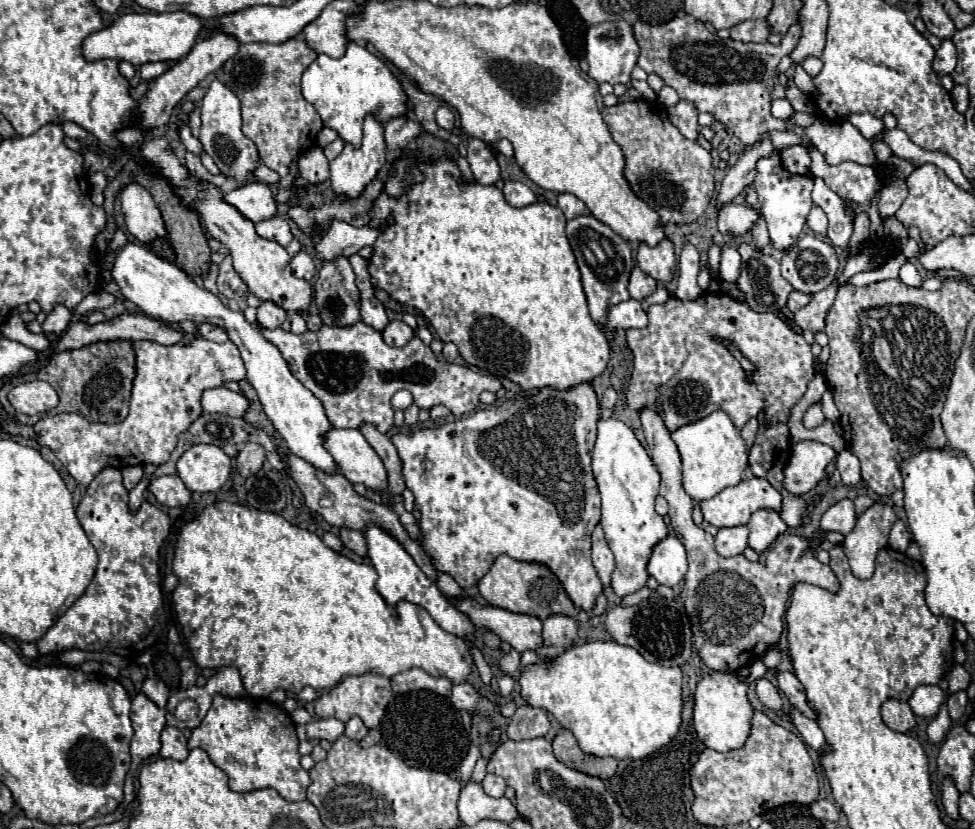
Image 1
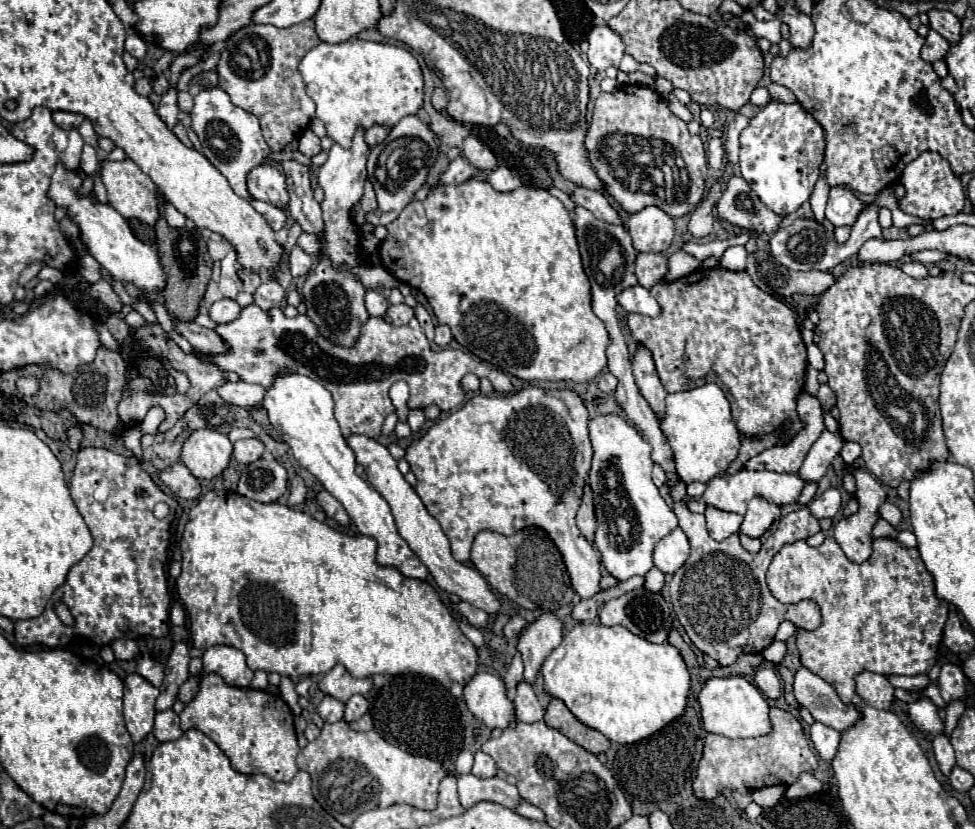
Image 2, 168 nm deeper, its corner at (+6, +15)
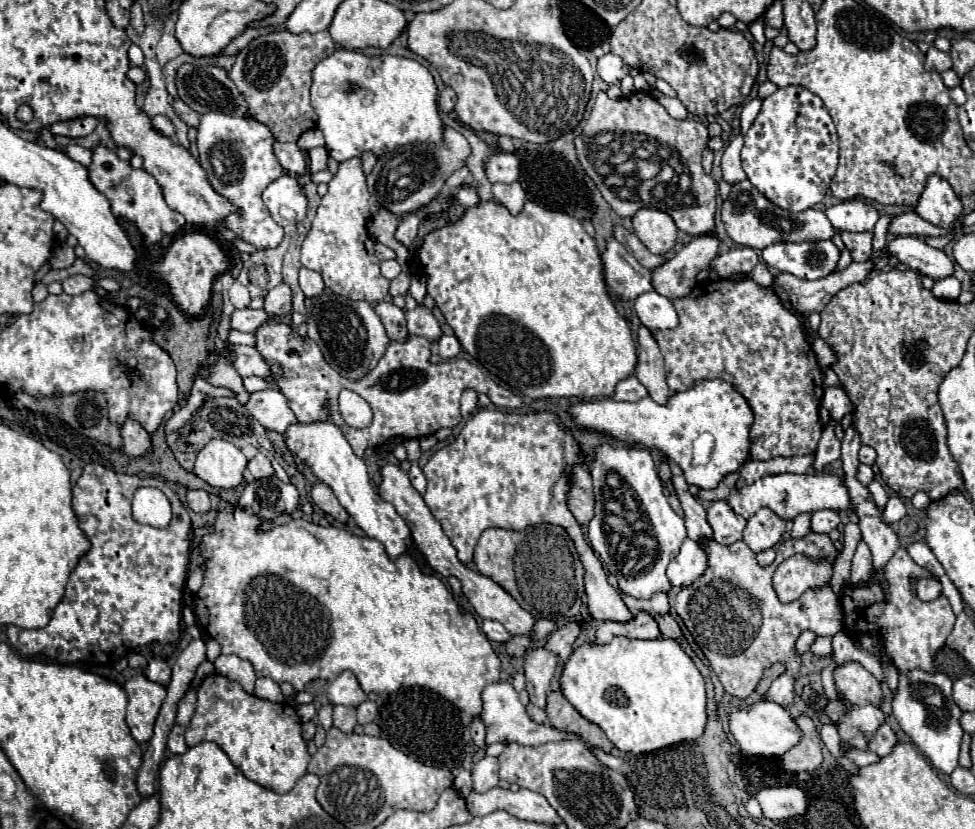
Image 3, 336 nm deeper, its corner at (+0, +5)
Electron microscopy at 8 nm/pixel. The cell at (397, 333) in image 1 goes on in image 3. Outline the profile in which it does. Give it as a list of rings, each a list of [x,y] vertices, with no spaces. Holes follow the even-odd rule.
[[[416,307],[414,311],[406,311],[406,321],[410,335],[422,335],[428,341],[436,341],[442,335],[438,321],[426,307]]]

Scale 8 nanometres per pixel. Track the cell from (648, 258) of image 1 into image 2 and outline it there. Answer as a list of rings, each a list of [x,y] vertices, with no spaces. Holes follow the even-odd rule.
[[[654,205],[630,215],[626,227],[640,253],[664,253],[674,237],[672,217]]]

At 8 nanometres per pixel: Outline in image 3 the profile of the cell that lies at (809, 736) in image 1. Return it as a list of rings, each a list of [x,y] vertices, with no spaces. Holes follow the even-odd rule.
[[[846,747],[846,749],[842,751],[842,755],[844,755],[846,759],[850,759],[856,767],[864,767],[864,765],[876,763],[876,759],[880,759],[876,753],[864,751],[864,749],[858,749],[858,747]]]

